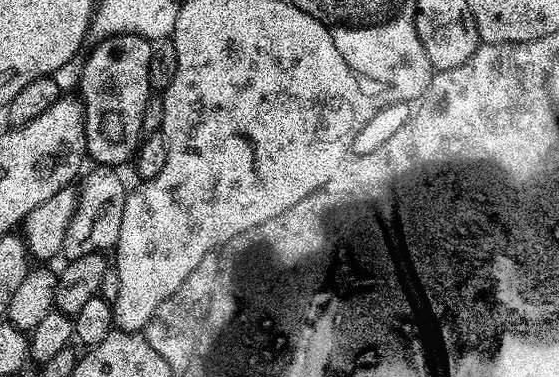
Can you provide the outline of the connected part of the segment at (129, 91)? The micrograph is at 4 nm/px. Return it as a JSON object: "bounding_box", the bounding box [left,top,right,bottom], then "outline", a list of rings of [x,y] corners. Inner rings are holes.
{"bounding_box":[77,33,153,166],"outline":[[[125,33],[98,41],[93,48],[95,49],[88,54],[87,61],[85,59],[82,61],[77,85],[77,92],[83,106],[87,156],[95,159],[94,163],[99,166],[120,166],[119,164],[125,163],[126,160],[128,163],[134,157],[145,135],[143,119],[147,116],[147,103],[153,95],[149,82],[151,41],[137,34]]]}

